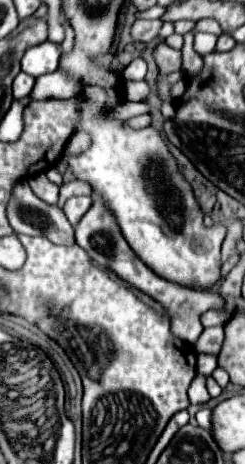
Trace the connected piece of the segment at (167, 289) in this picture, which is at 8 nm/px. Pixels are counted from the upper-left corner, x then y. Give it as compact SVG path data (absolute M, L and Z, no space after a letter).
M94 199L94 207L90 207L90 211L76 225L76 243L92 257L92 261L96 265L114 271L122 281L130 283L138 291L142 291L148 297L152 297L154 301L158 301L166 309L166 313L170 315L170 331L174 331L174 337L178 337L178 339L182 339L186 343L196 343L196 339L204 331L204 327L200 323L200 315L204 311L208 311L208 309L222 307L222 299L218 297L218 293L180 287L176 283L160 279L154 271L150 271L136 257L136 253L130 249L130 245L126 243L126 239L124 239L124 235L122 235L122 231L118 227L118 221L114 219L114 213L106 207L106 203L102 203L102 199Z

